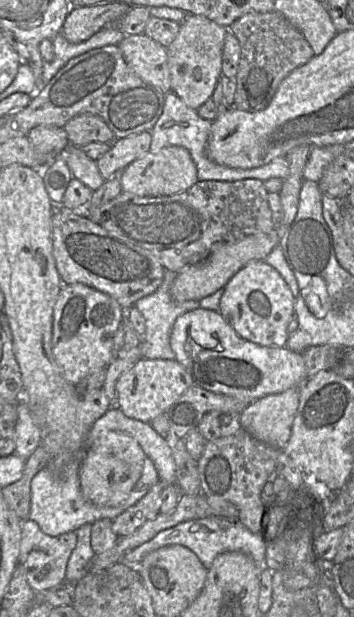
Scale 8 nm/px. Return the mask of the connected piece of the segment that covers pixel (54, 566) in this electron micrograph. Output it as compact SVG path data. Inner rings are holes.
M30 519L22 522L19 564L25 569L27 582L37 594L64 585L67 564L72 552L77 546L77 533L68 532L60 536L45 534L38 524Z

